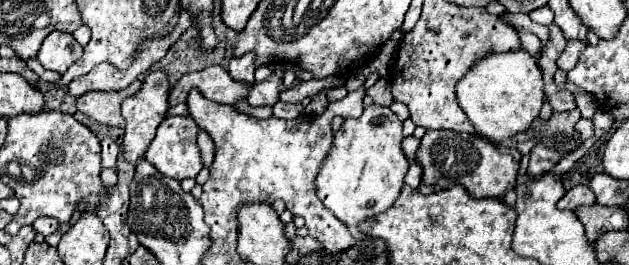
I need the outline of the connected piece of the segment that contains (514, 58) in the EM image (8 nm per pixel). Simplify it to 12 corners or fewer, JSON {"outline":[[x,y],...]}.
{"outline":[[524,49],[490,53],[456,97],[478,135],[504,143],[544,103]]}

